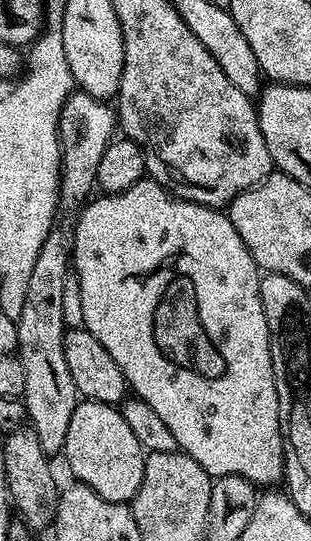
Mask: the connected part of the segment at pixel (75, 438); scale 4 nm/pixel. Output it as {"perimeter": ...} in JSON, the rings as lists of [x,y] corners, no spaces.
{"perimeter":[[[82,399],[71,414],[63,457],[73,471],[72,479],[87,485],[107,502],[129,504],[143,482],[147,452],[114,405]]]}

